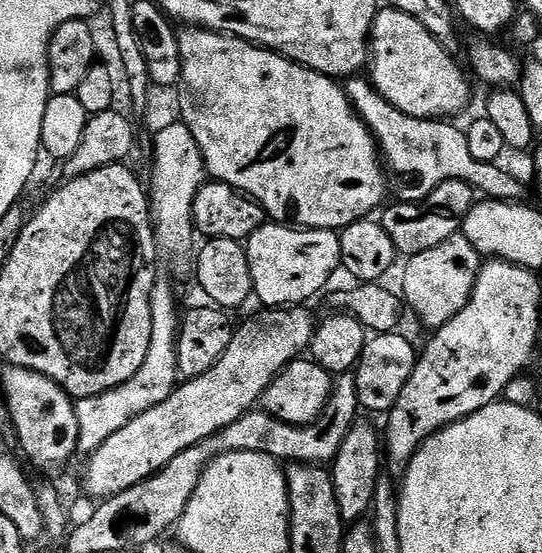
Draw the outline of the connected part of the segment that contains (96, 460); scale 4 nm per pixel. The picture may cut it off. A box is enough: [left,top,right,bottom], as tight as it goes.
[86,307,315,499]

